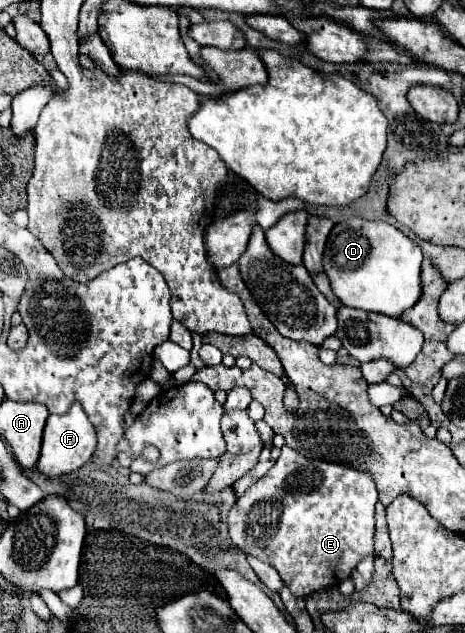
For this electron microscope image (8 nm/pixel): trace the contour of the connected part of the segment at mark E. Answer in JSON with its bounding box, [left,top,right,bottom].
[227,447,377,599]

